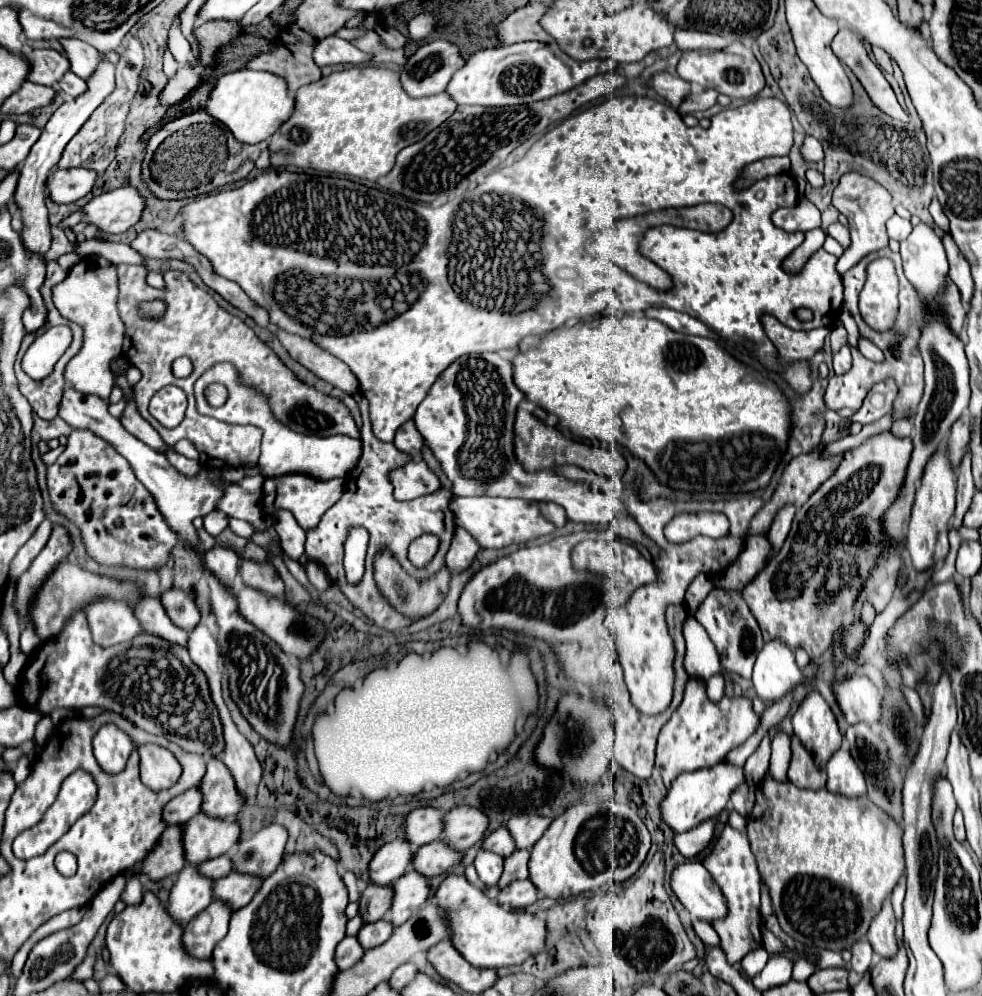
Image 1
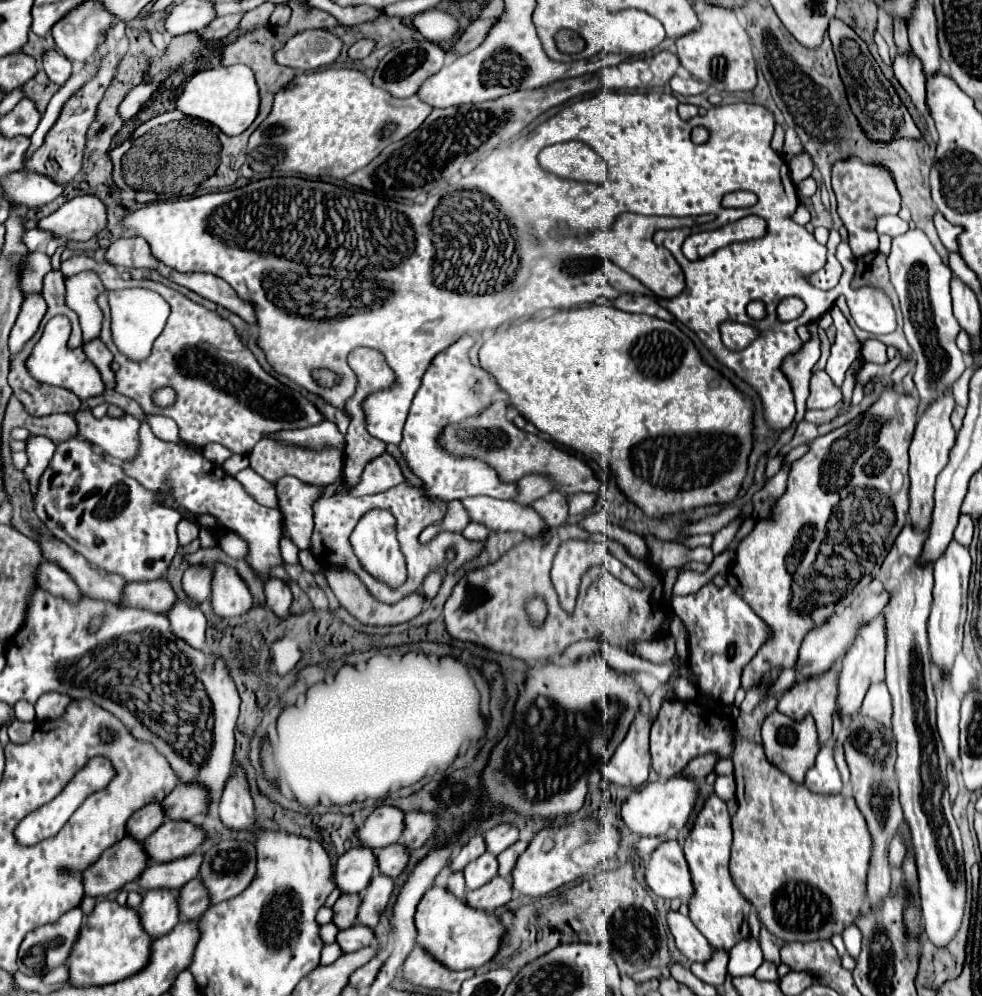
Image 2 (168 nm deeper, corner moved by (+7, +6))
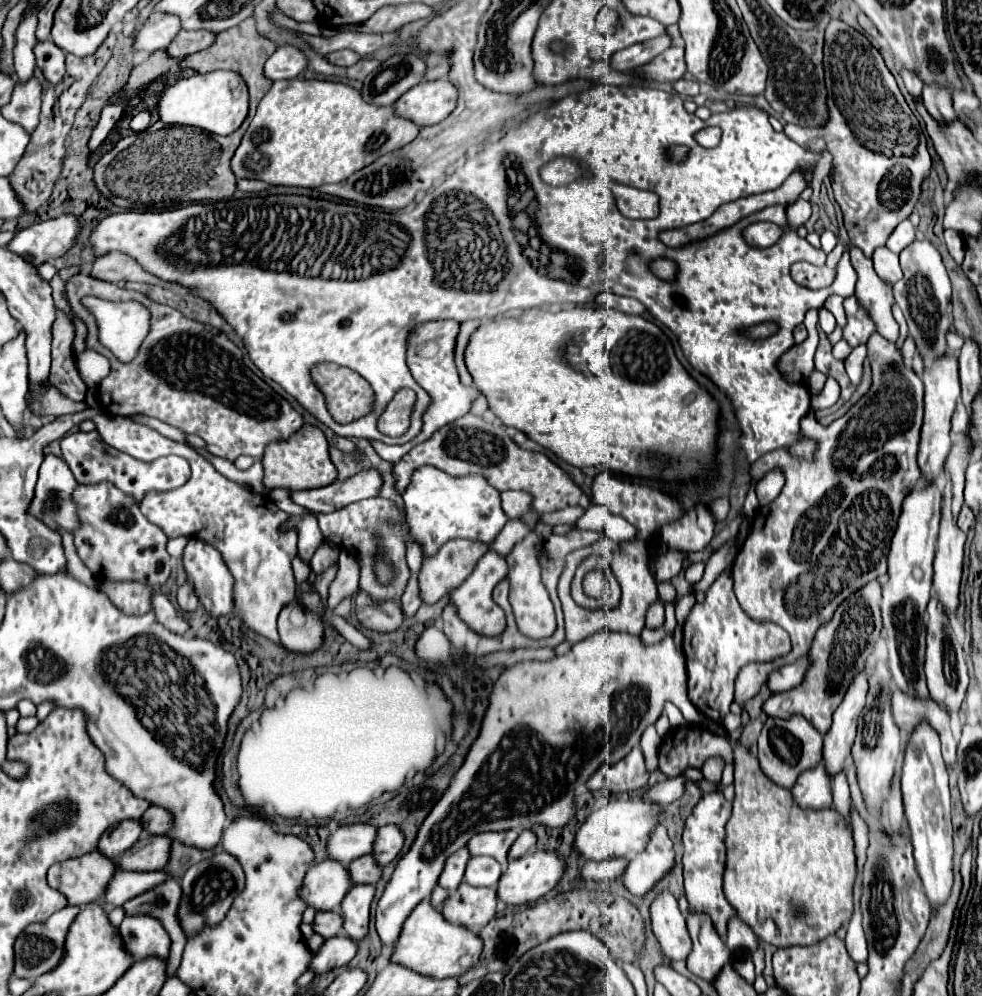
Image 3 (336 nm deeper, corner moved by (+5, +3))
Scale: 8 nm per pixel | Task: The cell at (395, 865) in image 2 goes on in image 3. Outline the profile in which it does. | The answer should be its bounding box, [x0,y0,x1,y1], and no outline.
[349,855,381,885]

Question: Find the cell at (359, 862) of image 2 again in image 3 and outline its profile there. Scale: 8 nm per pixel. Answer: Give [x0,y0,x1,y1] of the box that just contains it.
[299,859,351,911]

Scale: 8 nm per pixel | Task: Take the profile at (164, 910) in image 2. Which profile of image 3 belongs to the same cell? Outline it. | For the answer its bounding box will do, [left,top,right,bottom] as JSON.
[117,915,171,961]

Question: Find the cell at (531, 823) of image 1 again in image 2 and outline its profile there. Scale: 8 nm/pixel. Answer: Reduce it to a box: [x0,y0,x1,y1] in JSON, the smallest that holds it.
[485,822,519,854]

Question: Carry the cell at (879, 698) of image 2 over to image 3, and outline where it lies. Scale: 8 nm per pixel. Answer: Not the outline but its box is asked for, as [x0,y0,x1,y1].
[893,689,957,763]

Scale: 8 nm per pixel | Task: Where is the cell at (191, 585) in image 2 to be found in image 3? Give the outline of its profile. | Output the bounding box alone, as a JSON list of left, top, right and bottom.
[177,585,197,613]

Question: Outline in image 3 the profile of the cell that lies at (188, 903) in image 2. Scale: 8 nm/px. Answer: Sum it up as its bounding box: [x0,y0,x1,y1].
[123,879,187,977]

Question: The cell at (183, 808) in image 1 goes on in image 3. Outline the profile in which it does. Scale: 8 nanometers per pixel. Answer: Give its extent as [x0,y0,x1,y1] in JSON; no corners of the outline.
[97,821,141,859]

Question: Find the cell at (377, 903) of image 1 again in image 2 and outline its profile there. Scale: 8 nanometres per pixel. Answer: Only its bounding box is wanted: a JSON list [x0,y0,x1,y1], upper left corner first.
[333,894,361,930]

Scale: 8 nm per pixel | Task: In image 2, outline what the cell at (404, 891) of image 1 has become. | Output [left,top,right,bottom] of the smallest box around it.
[357,872,395,928]

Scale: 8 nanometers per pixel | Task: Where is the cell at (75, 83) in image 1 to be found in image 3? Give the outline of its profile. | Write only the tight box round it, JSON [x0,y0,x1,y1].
[33,41,65,83]

